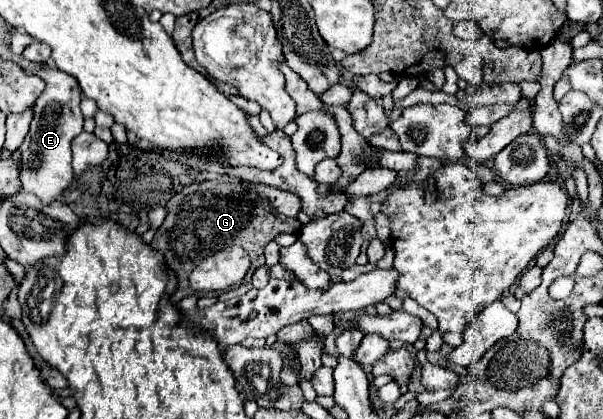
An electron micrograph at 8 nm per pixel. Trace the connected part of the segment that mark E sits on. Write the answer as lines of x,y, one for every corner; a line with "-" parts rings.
43,67
35,73
45,79
47,87
33,105
31,129
19,147
19,179
21,193
33,193
43,205
51,205
73,183
71,141
83,131
83,115
79,109
81,89
75,77
55,67

